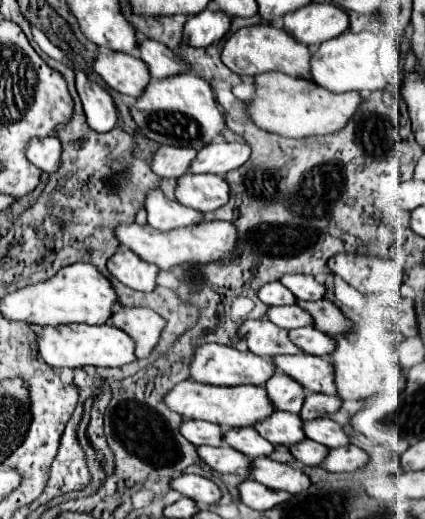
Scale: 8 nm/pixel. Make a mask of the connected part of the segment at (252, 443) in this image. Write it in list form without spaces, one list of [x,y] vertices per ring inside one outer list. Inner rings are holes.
[[[230,428],[224,432],[224,442],[244,452],[248,458],[262,458],[274,452],[274,444],[256,434],[254,428]]]

